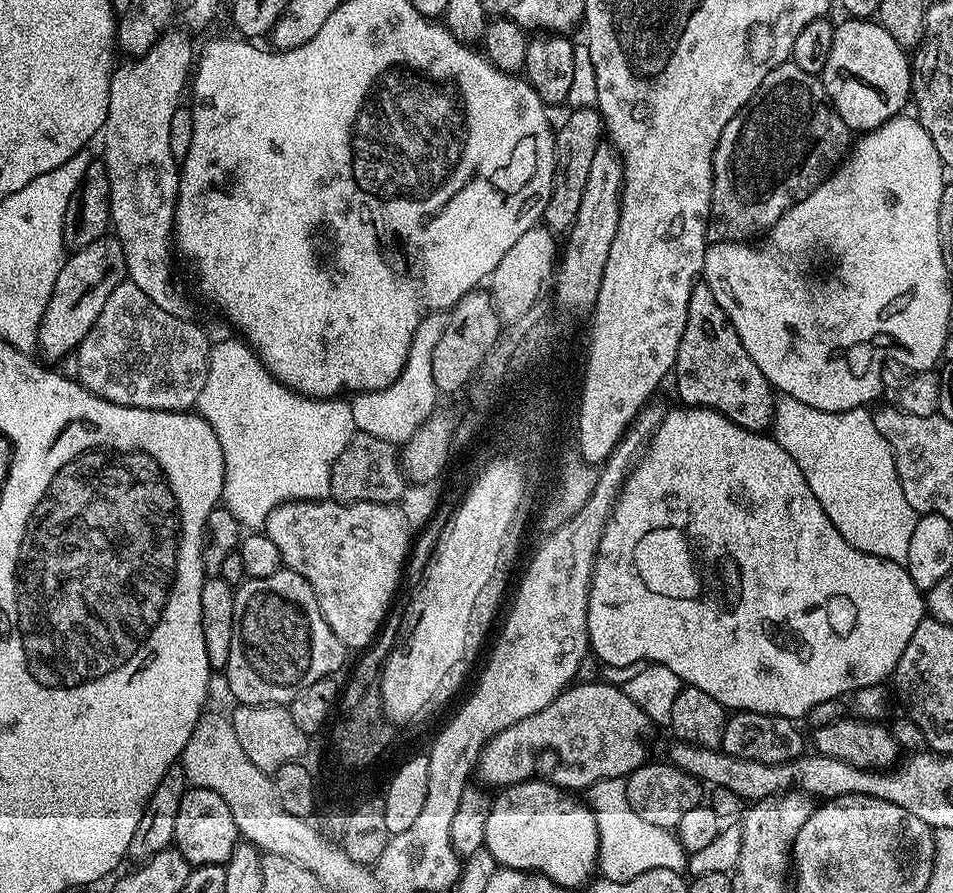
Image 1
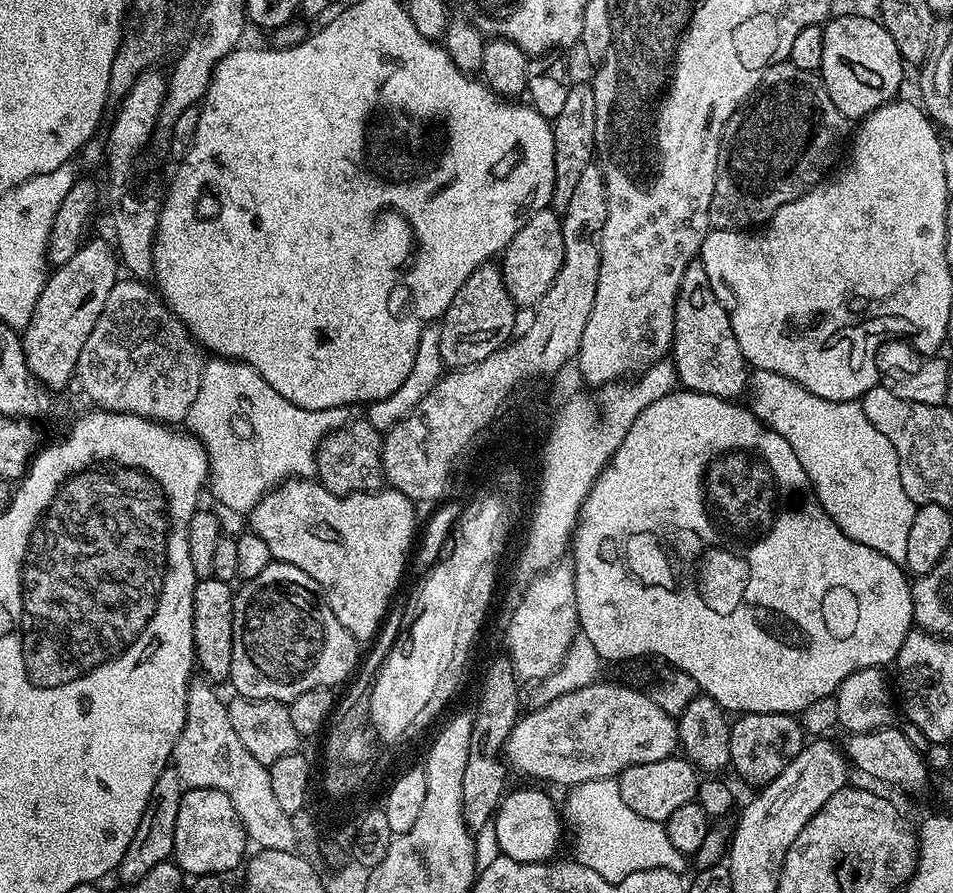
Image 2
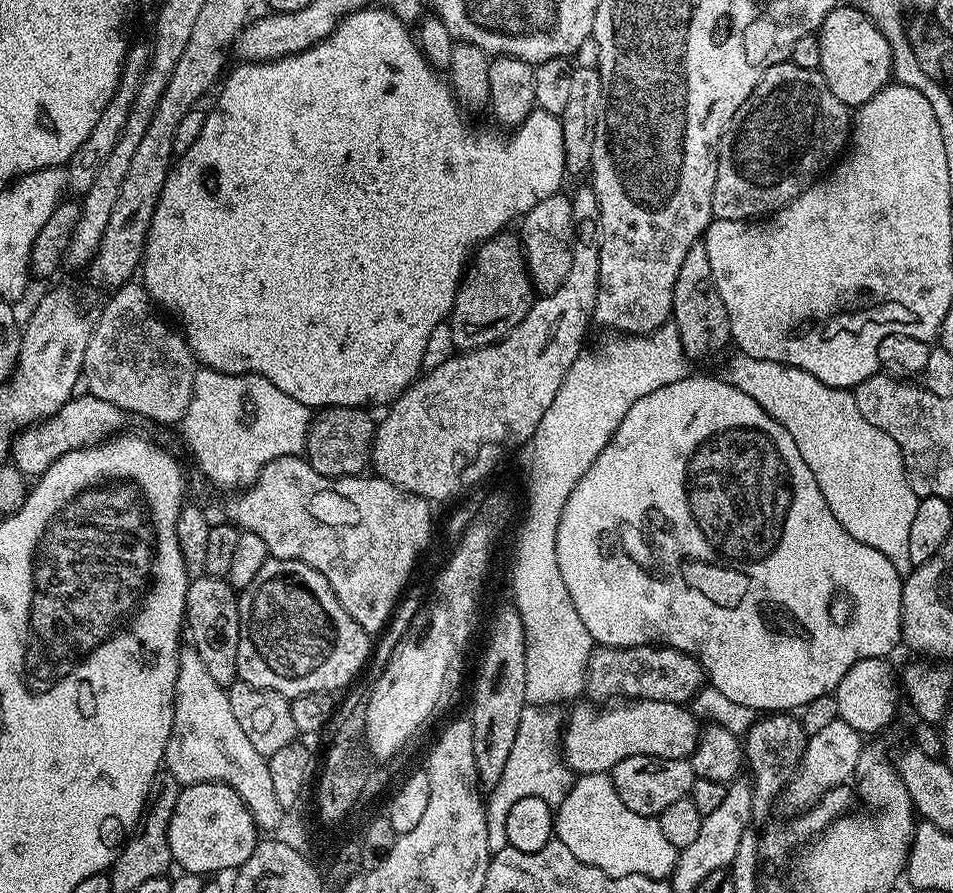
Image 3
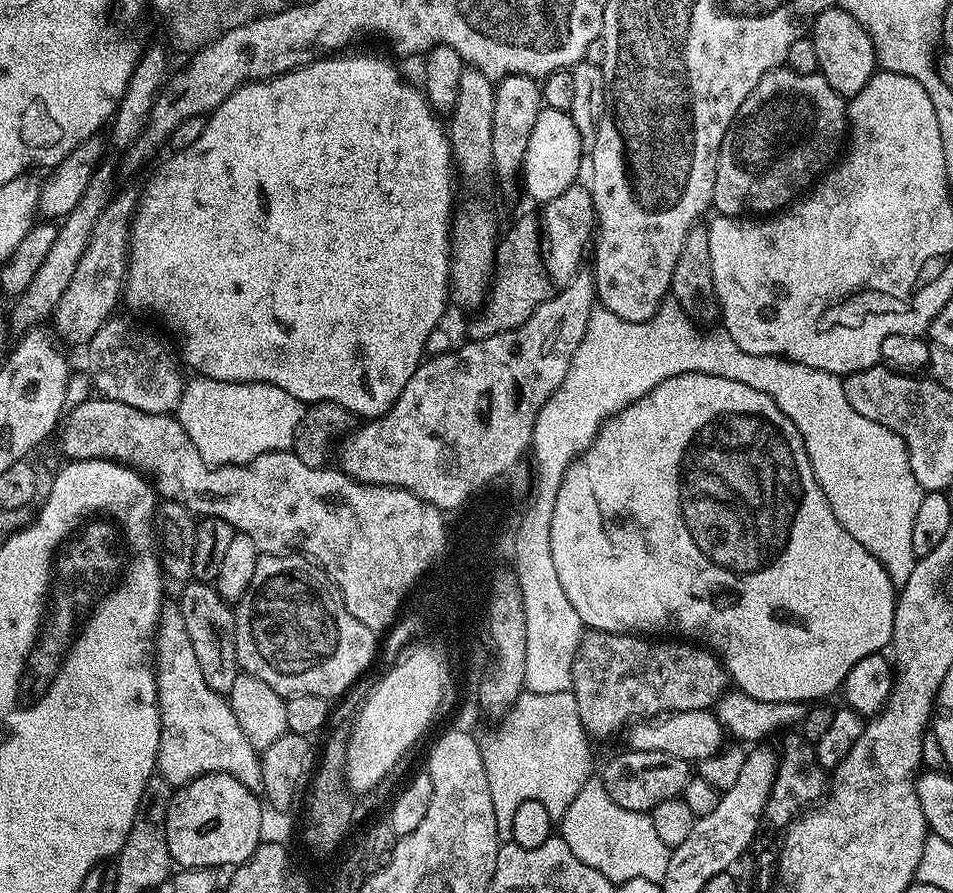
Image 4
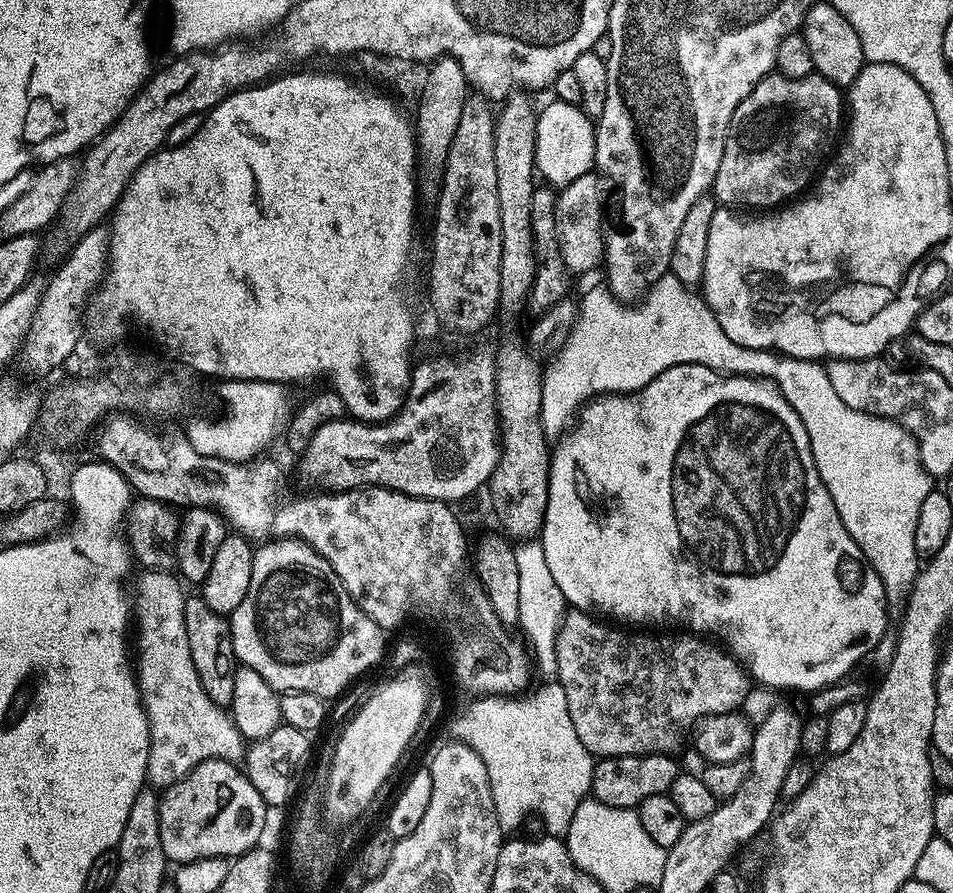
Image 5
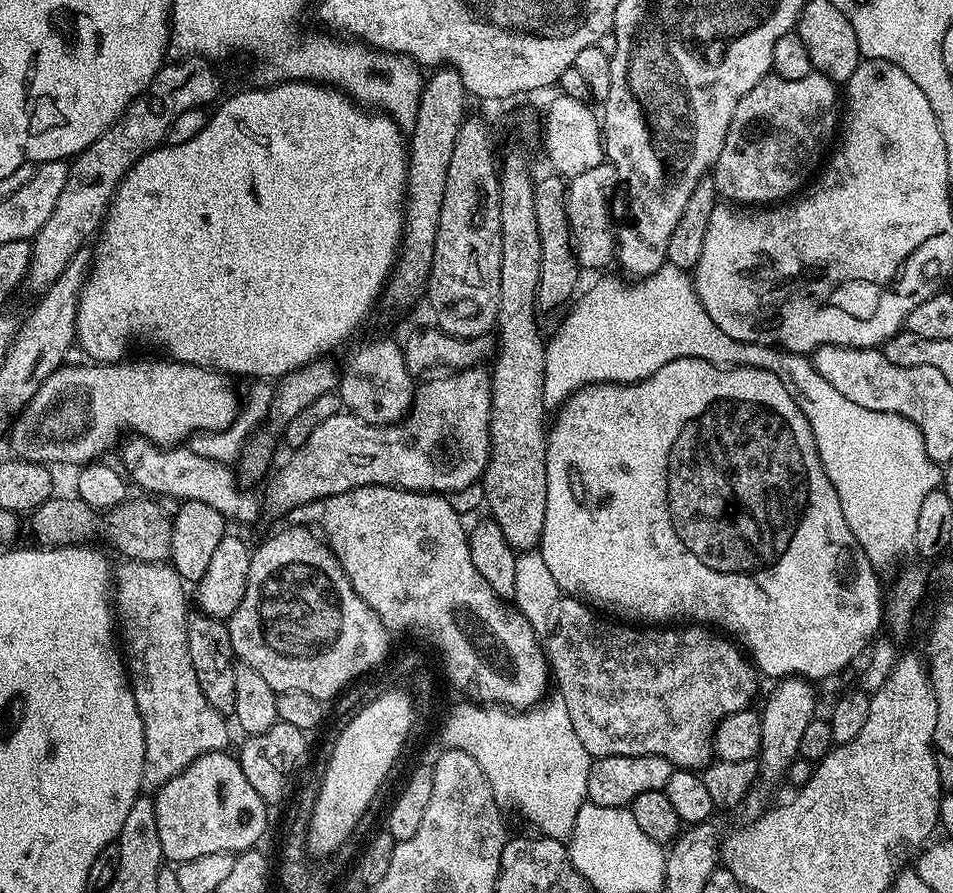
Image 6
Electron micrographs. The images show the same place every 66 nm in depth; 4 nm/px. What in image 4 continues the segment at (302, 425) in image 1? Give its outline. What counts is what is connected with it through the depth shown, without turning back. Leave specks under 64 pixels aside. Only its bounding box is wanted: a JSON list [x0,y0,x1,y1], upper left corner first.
[174,374,306,464]

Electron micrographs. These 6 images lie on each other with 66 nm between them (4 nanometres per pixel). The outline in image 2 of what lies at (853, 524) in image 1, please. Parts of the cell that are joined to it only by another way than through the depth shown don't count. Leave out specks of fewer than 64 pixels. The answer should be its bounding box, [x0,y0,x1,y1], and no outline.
[748,368,918,565]

